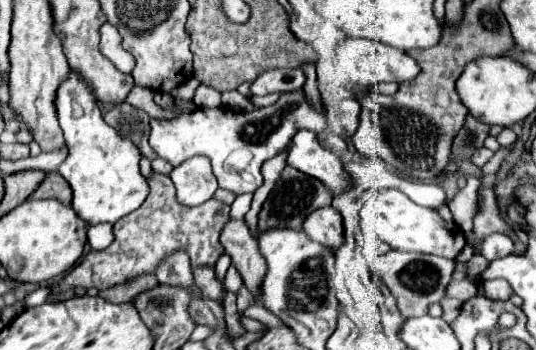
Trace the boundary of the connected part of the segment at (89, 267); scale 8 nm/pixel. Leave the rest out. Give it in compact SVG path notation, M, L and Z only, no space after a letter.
M152 172L152 178L148 178L150 184L150 194L144 200L144 204L130 212L130 216L118 220L114 224L114 242L102 250L102 252L88 252L82 262L70 270L70 274L54 288L58 290L72 290L74 286L82 288L98 288L106 290L110 286L122 284L134 276L154 272L156 266L164 256L168 256L172 250L184 250L190 256L192 266L212 266L216 264L218 256L224 252L220 244L220 232L224 224L230 220L228 212L230 206L218 202L218 200L208 200L200 206L188 208L182 206L176 200L176 188L170 180L170 176Z

